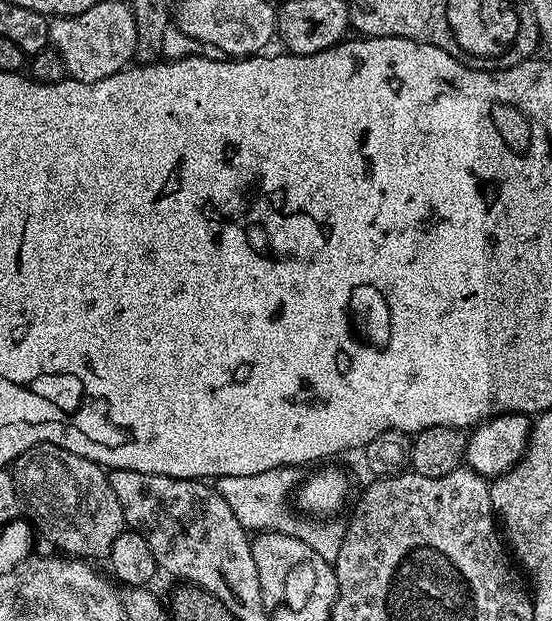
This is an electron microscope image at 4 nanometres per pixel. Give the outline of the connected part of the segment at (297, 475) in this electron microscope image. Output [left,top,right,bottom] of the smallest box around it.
[213,466,345,563]

